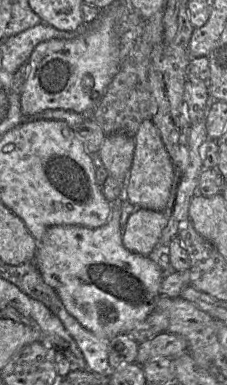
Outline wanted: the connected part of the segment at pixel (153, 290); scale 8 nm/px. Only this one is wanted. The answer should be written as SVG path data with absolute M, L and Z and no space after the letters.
M123 196L114 200L111 203L111 214L106 224L99 228L87 228L79 225L55 225L48 228L44 237L39 241L37 248L35 263L42 275L43 280L47 285L55 290L61 299L66 310L87 330L95 334L99 338L106 338L111 340L118 334L127 333L137 325L146 320L146 318L155 310L156 302L161 296L160 287L164 278L165 272L155 263L149 256L140 255L129 251L122 242L120 216L121 216L121 202Z

